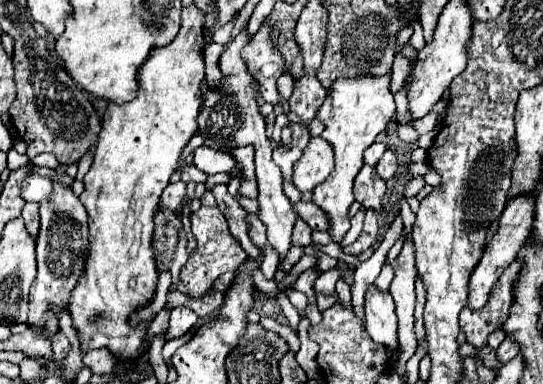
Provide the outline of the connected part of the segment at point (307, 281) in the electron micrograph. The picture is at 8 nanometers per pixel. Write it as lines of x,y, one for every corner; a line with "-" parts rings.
305,270
299,280
295,280
295,288
301,290
307,298
309,298
309,304
315,304
317,298
315,298
315,292
313,292
313,282
315,278
319,276
319,270

